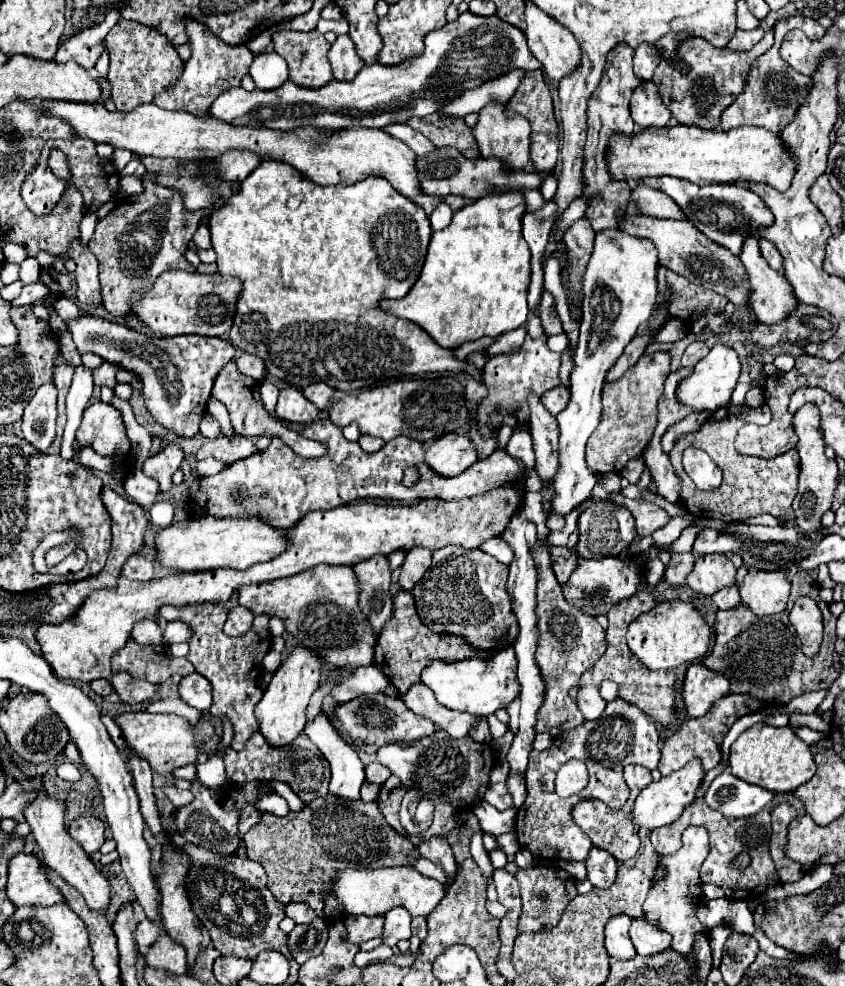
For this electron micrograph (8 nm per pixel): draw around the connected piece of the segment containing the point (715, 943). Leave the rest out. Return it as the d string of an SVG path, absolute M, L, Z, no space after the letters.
M719 925L711 931L711 949L713 949L713 967L717 967L721 963L721 953L723 953L723 945L725 939L731 931L725 925Z

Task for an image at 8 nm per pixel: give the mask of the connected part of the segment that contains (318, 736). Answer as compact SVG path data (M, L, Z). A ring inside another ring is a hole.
M321 713L317 721L307 725L305 735L319 747L331 765L329 793L347 801L361 799L359 789L365 781L365 767L357 753L337 735L327 715Z

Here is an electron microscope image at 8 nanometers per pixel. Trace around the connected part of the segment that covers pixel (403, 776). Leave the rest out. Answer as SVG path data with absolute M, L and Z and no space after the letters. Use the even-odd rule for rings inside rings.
M437 729L433 735L413 741L411 745L383 745L375 753L375 759L407 787L399 813L407 835L417 835L431 825L433 809L439 801L447 801L455 809L477 805L489 787L489 771L497 763L497 755L487 743L477 745L471 737L453 739L443 729ZM411 805L415 805L415 811L411 811Z

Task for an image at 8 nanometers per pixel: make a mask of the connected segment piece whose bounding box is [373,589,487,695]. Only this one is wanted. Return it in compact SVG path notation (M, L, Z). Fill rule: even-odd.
M399 591L393 595L393 615L391 619L383 625L383 631L379 633L377 645L375 645L375 665L389 677L389 681L397 687L397 691L403 695L411 685L419 683L421 679L421 669L427 665L431 659L441 659L441 661L461 661L469 657L481 657L485 659L487 653L473 649L463 641L461 637L455 635L435 635L423 623L419 621L415 613L415 603L409 591Z

